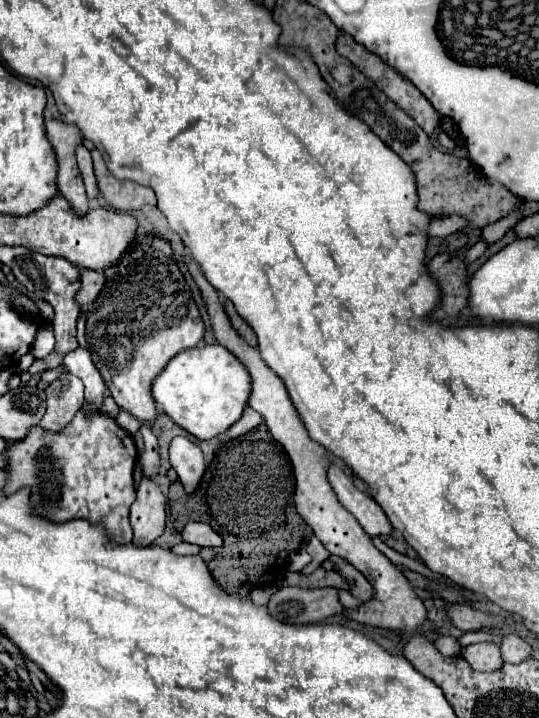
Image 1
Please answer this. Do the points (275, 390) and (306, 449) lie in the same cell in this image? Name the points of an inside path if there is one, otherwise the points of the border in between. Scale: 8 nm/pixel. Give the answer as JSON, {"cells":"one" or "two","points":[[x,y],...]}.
{"cells":"one","points":[[275,406],[296,430]]}

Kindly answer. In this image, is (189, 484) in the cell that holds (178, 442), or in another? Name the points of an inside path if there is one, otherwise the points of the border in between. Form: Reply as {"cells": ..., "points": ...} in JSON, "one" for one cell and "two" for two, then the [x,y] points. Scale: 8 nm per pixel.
{"cells":"one","points":[[181,464]]}

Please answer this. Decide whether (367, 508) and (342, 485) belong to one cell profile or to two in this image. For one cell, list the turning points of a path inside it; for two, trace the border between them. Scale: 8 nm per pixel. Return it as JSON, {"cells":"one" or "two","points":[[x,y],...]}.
{"cells":"one","points":[[349,504]]}

